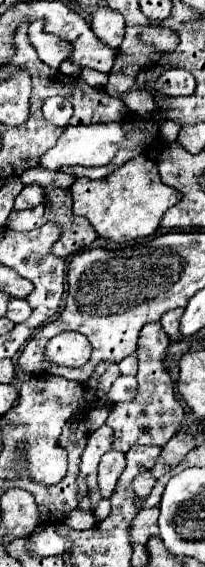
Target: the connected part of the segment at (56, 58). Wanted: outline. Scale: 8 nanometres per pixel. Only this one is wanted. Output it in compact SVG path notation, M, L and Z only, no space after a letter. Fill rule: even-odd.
M35 20L29 26L29 40L33 42L33 48L37 50L39 58L53 70L57 70L61 66L61 62L69 60L69 52L73 50L73 48L69 48L69 42L65 42L63 38L43 32L41 20Z

